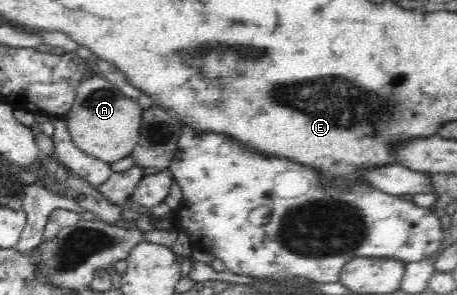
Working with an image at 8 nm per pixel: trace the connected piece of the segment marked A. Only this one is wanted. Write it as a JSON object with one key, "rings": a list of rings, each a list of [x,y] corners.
{"rings":[[[91,77],[82,81],[77,88],[72,106],[64,114],[68,135],[74,146],[88,157],[106,164],[114,164],[131,156],[138,144],[143,108],[136,99],[126,97],[105,77]]]}

